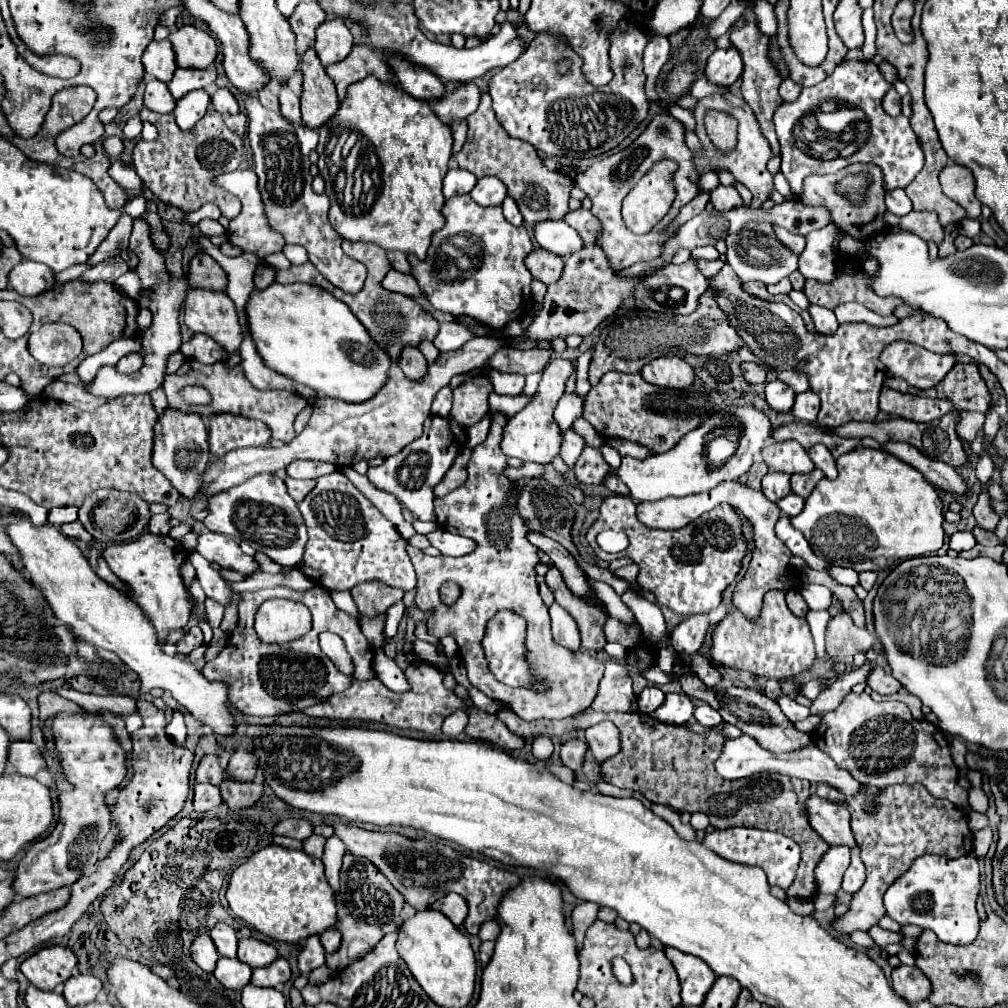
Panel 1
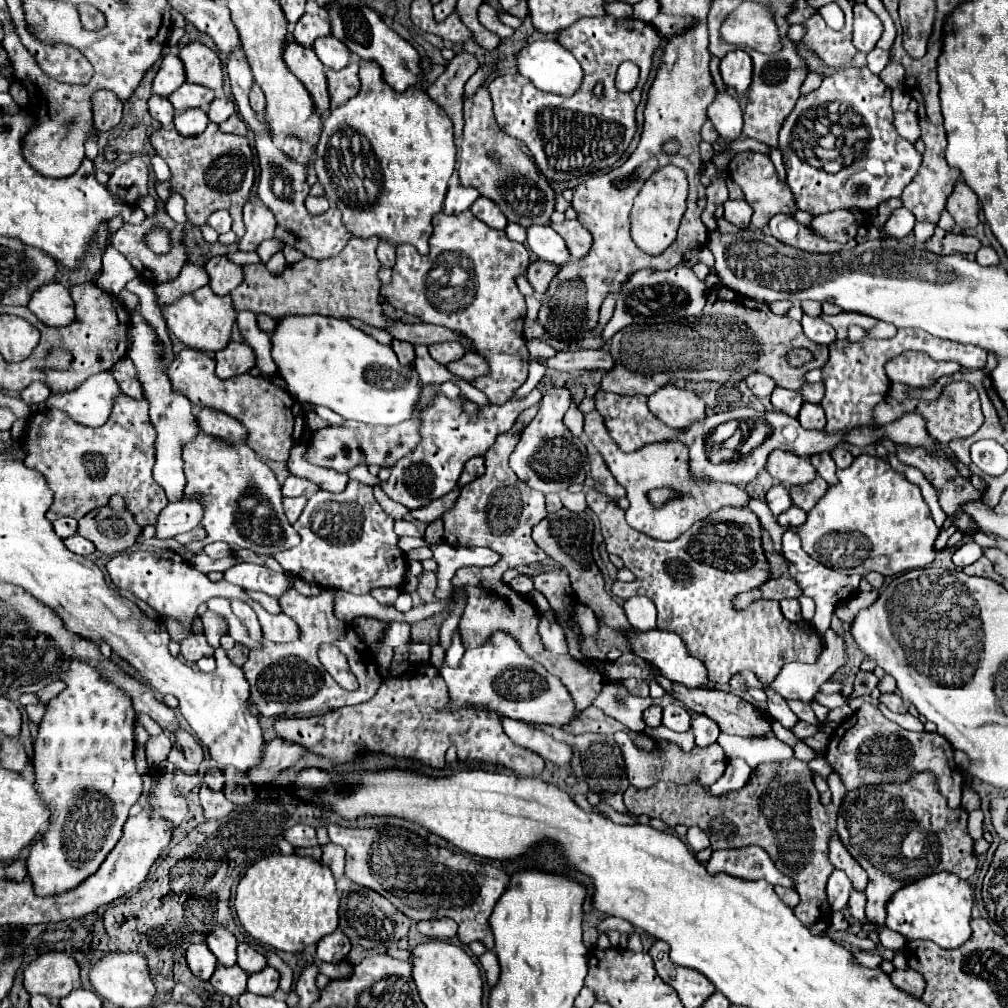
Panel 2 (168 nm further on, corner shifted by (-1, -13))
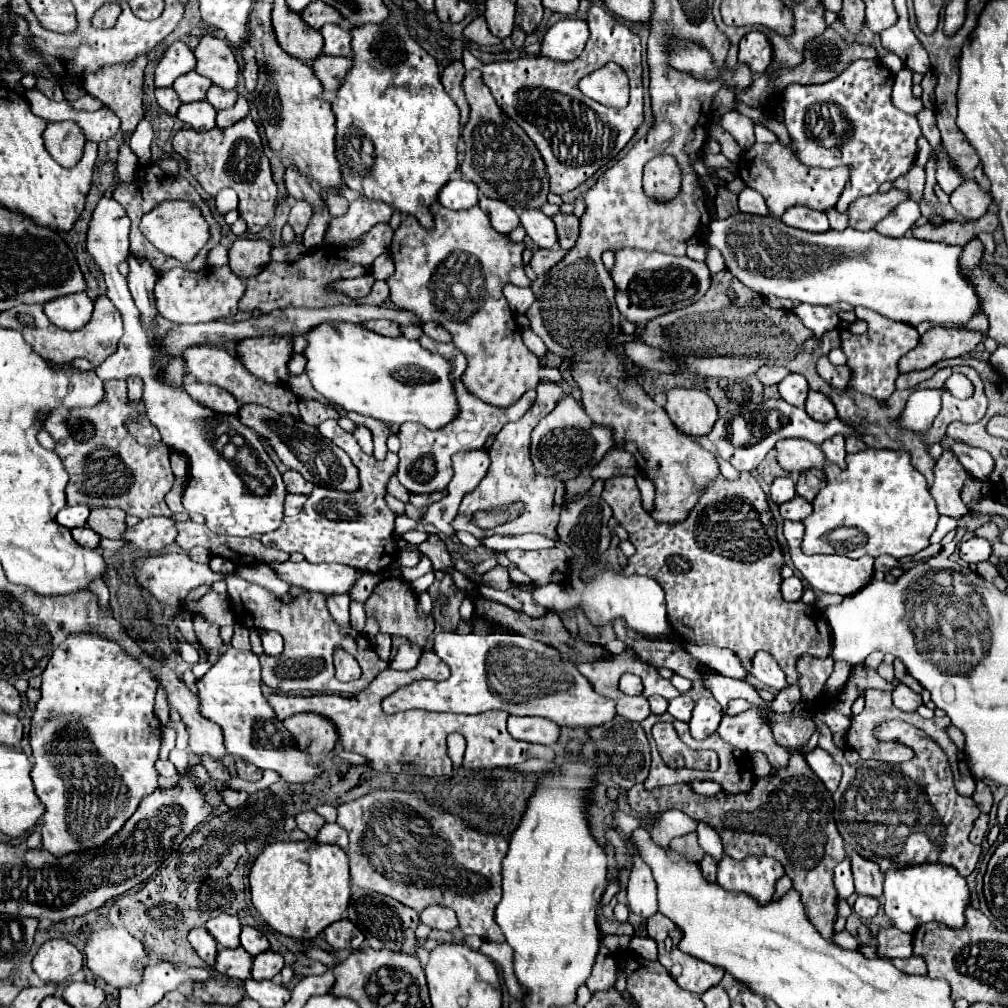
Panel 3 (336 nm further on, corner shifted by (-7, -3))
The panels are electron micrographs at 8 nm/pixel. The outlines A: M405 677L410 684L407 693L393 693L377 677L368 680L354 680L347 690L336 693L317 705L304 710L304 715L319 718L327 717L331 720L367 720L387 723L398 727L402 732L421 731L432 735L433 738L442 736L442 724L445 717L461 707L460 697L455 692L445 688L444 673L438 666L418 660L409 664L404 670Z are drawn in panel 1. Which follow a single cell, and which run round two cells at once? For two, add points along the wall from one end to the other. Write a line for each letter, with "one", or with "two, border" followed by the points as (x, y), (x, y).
A: one

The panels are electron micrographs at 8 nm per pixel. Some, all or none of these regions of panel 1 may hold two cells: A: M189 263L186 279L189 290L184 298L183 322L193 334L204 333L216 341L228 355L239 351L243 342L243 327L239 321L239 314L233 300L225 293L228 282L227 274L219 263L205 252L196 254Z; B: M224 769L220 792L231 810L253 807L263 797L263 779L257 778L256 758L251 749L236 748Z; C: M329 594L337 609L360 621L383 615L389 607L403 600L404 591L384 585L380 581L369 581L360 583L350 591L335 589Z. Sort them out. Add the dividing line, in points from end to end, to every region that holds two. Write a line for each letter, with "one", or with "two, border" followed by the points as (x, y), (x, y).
A: two, border (189, 289), (205, 288), (224, 292)
B: two, border (224, 778), (231, 777), (239, 781), (250, 781), (257, 778)
C: two, border (350, 591), (349, 593), (358, 610), (359, 619)

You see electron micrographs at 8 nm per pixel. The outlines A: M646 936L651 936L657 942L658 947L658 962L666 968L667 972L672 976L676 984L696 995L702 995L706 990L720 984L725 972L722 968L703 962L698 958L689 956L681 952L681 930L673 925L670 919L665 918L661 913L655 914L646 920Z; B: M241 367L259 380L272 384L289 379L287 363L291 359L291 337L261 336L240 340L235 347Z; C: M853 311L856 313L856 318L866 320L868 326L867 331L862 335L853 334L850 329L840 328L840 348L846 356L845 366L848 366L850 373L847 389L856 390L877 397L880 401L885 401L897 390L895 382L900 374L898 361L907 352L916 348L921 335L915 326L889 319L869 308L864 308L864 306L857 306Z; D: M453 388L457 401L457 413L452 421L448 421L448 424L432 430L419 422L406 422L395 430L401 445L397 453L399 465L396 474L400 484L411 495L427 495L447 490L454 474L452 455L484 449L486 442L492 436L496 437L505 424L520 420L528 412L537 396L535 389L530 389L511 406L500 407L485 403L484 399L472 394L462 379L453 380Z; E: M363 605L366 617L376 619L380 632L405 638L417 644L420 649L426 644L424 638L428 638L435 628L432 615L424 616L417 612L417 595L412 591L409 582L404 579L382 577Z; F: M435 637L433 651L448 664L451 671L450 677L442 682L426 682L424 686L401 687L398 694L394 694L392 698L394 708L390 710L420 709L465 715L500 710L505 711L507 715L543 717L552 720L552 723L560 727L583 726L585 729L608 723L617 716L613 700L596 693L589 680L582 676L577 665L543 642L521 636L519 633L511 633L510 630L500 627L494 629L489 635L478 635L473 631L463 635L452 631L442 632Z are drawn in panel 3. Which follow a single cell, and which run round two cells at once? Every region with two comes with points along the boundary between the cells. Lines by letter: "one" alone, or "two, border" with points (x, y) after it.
A: one
B: one
C: one
D: one
E: one
F: one

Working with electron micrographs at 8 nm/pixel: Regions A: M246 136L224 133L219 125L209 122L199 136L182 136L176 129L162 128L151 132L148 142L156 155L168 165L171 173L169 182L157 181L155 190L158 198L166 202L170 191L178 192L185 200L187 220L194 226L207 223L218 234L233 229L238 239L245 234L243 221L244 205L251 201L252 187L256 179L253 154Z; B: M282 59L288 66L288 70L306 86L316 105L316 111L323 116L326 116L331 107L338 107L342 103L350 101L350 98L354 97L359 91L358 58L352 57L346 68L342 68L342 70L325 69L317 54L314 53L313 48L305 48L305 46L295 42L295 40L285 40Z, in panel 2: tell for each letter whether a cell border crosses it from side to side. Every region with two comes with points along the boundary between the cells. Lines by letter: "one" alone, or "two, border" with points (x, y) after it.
A: two, border (207, 222), (207, 218), (216, 209), (222, 208), (229, 214), (232, 228)
B: two, border (325, 69), (326, 89), (331, 106)

